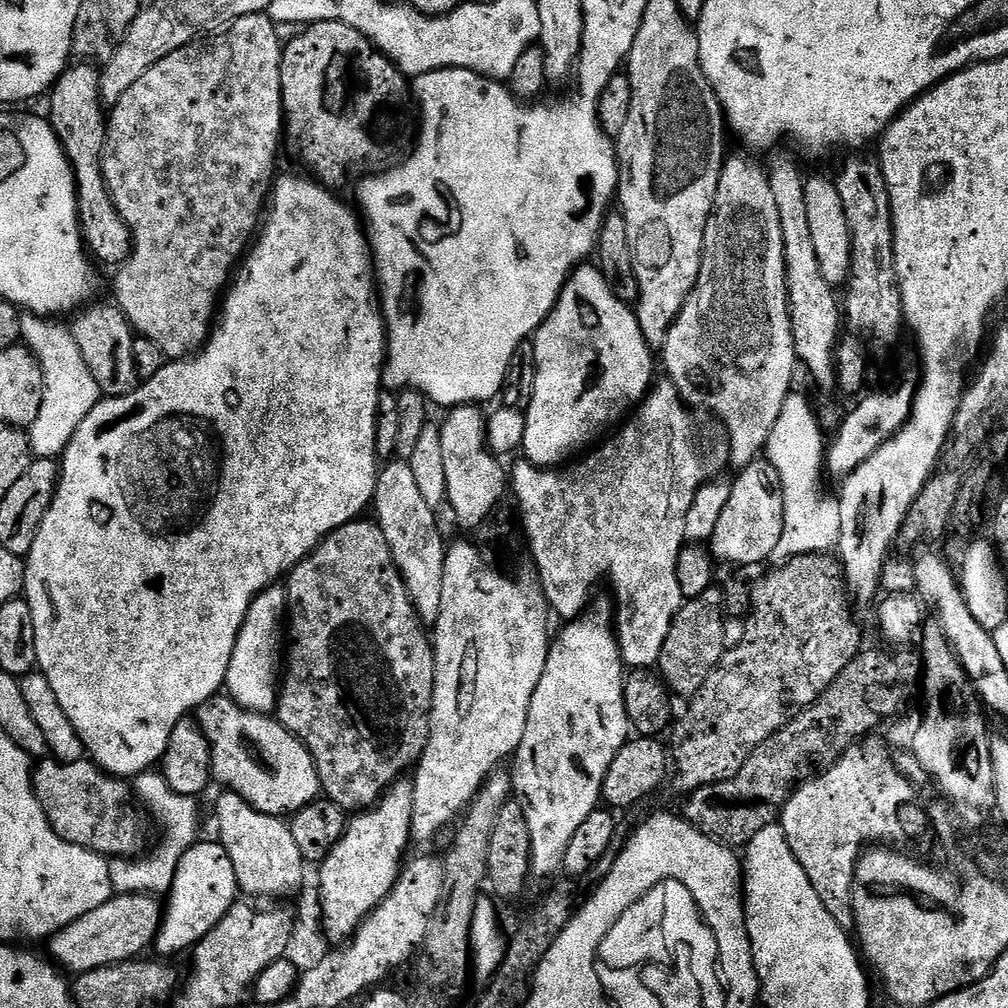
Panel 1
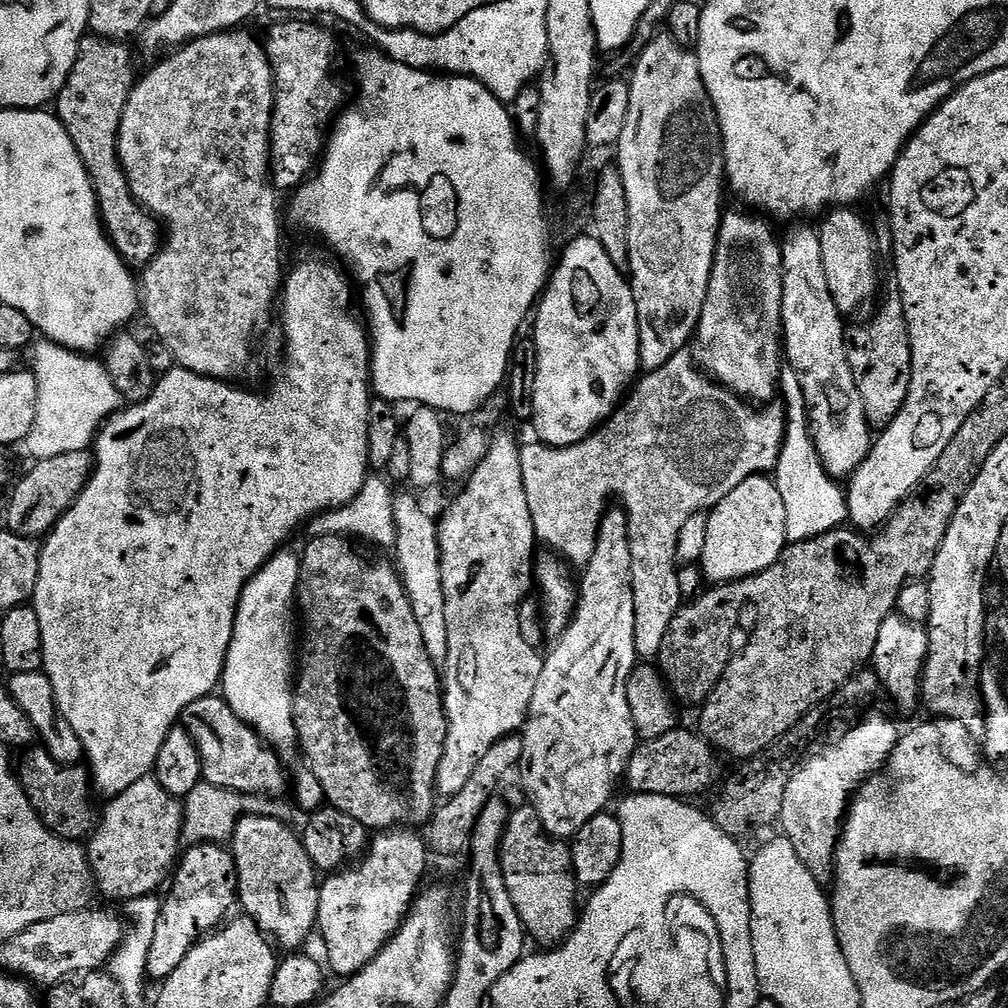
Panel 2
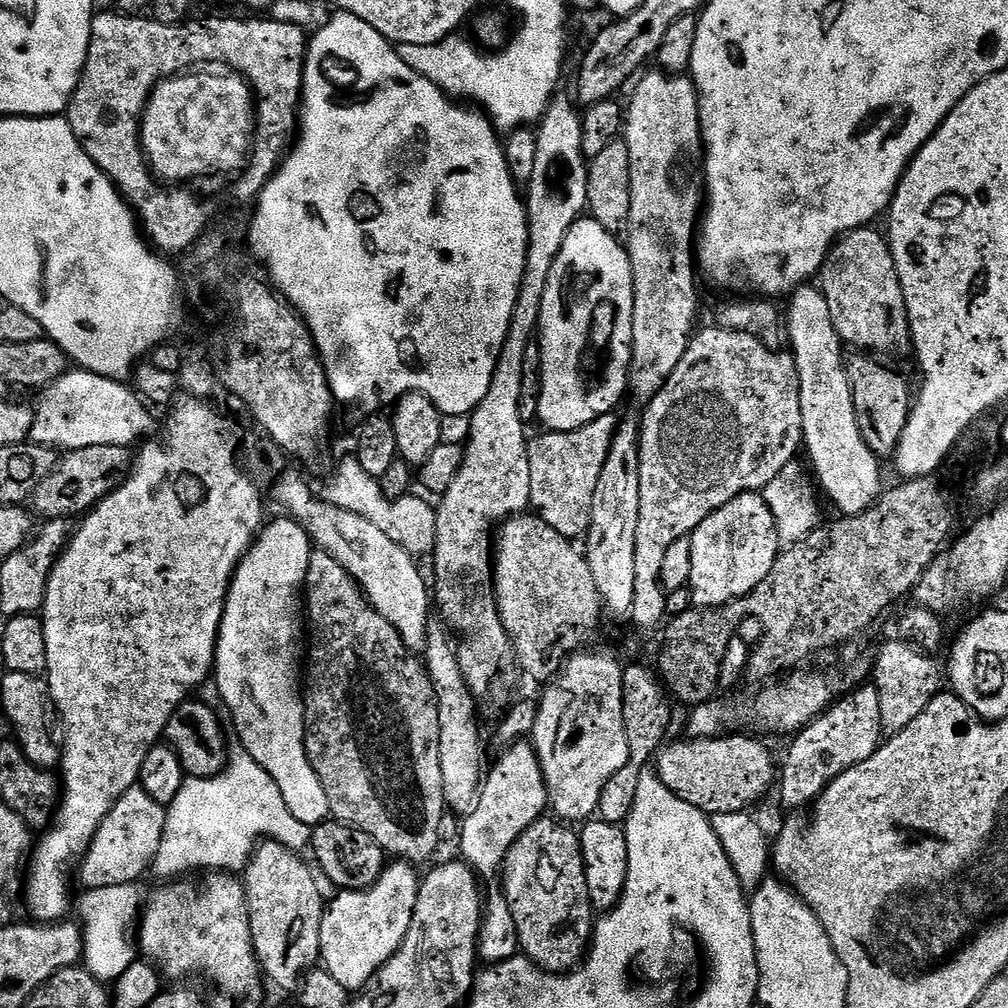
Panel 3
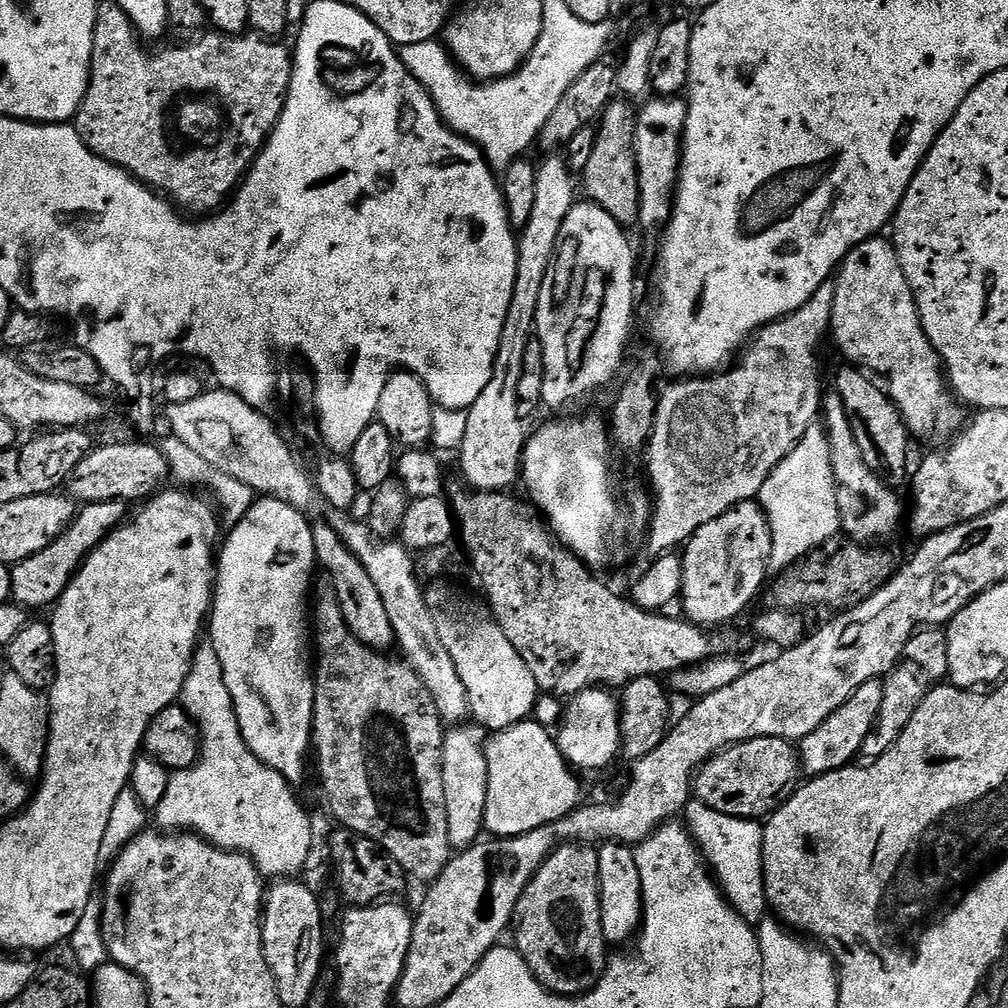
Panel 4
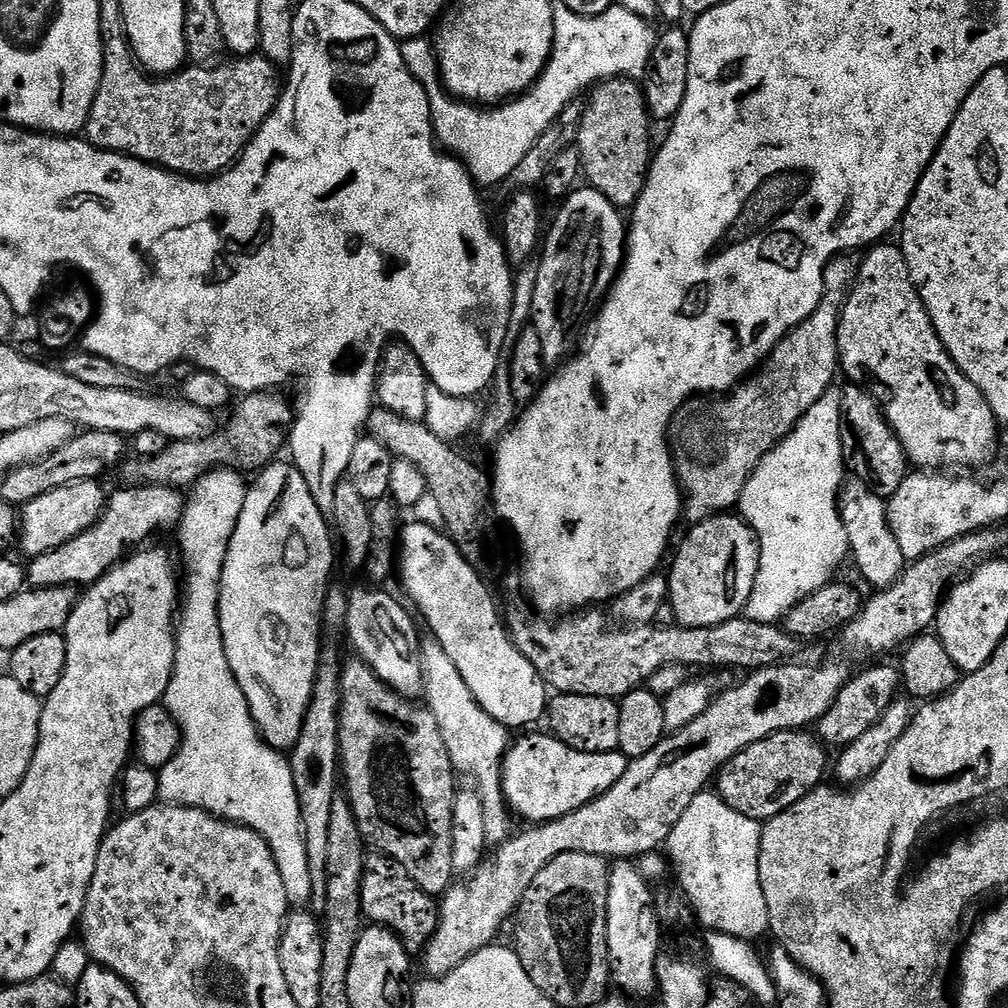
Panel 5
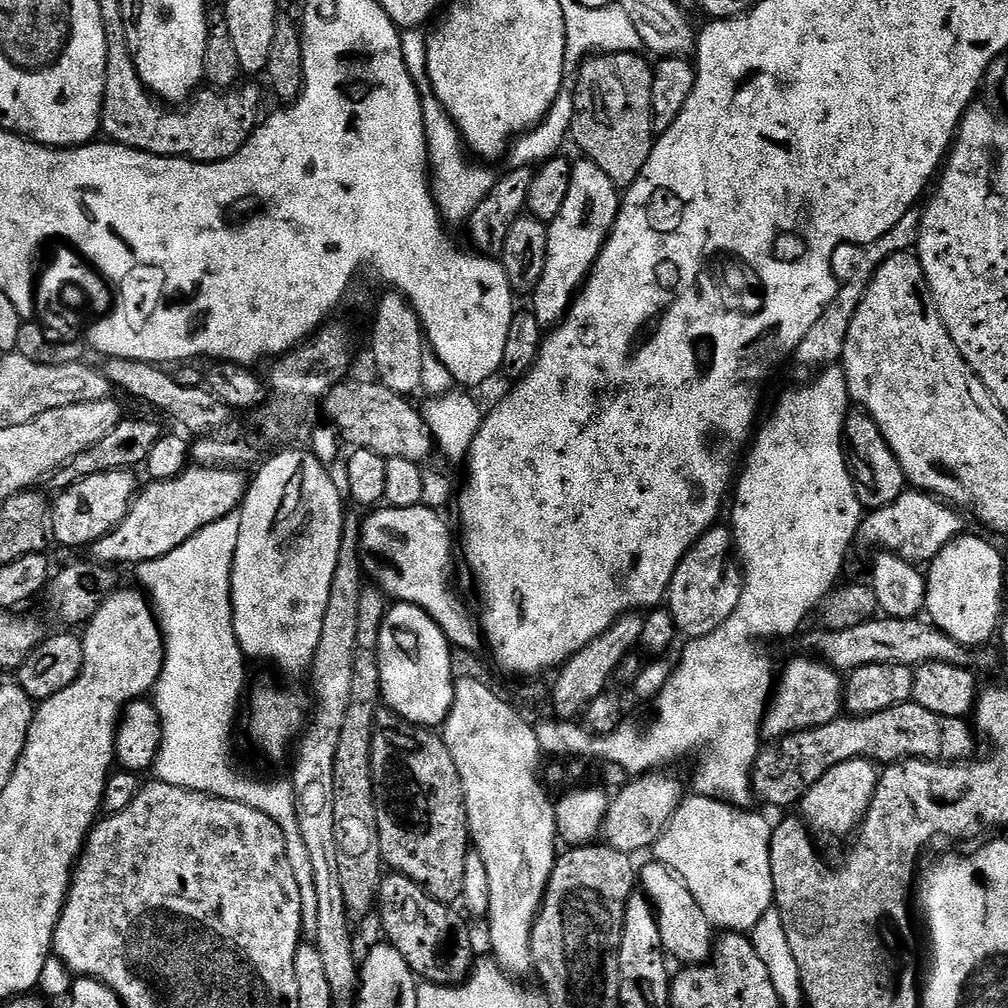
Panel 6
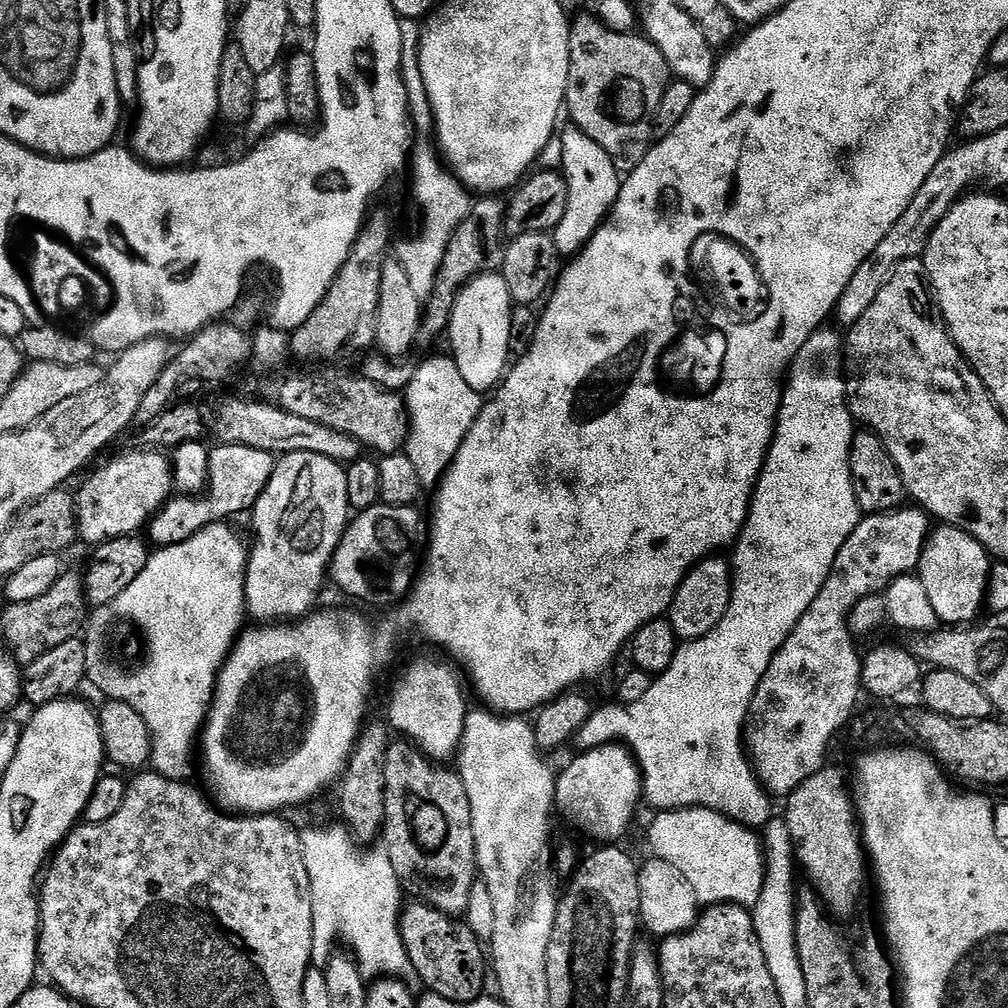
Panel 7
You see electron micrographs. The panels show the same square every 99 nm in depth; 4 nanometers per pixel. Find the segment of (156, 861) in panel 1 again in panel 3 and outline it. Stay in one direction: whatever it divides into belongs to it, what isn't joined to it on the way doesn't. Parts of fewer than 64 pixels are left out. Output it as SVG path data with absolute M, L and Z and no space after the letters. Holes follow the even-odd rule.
M137 786L126 790L126 794L114 802L114 810L106 814L102 826L98 826L98 834L94 834L84 859L80 861L79 883L81 880L84 888L137 883L141 879L139 876L151 869L152 860L159 854L165 809L165 805L146 794L144 788Z

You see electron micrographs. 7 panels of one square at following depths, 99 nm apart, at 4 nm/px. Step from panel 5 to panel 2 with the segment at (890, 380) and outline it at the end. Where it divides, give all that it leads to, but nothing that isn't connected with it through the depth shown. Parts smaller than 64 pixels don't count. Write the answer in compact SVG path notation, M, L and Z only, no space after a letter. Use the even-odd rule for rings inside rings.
M848 206L831 209L821 219L825 220L818 224L826 282L830 286L834 306L838 306L842 314L856 312L863 304L870 303L876 296L876 287L880 284L880 276L876 273L876 248L872 245L872 232L868 229L867 222L852 211L856 210Z

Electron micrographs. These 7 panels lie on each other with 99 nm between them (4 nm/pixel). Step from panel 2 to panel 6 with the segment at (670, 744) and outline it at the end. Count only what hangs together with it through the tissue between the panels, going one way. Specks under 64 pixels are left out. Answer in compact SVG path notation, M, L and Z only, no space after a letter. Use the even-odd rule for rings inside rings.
M914 702L890 706L890 710L869 716L844 714L826 726L807 728L765 743L752 766L752 791L776 808L793 807L799 805L826 770L834 770L842 762L870 760L884 766L907 759L964 762L977 755L975 735L967 719L946 718Z

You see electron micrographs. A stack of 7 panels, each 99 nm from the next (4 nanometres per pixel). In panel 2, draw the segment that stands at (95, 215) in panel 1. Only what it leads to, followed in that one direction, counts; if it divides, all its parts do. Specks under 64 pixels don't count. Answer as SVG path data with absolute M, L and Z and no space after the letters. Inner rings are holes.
M95 34L85 35L78 58L54 101L54 115L66 126L70 142L74 142L80 161L92 179L96 201L100 207L100 220L108 241L124 263L133 270L143 270L158 254L162 243L162 225L149 216L134 198L130 182L122 170L118 154L118 134L122 126L122 114L137 82L136 60L127 43L103 40Z

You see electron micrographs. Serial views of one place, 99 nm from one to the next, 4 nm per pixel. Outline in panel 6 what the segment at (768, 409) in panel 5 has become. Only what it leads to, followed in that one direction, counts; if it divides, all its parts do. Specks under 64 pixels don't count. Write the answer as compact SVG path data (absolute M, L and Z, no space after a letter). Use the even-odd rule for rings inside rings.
M913 210L900 219L894 230L886 230L882 238L869 244L840 244L838 250L834 250L832 272L840 283L836 289L836 297L834 302L830 302L830 306L826 306L826 310L822 310L822 318L814 322L810 334L806 334L806 338L802 338L802 342L796 347L794 360L812 368L811 370L820 370L825 366L835 365L843 357L846 334L850 334L850 322L870 286L872 276L882 266L882 262L886 262L894 254L915 249L920 238L920 217L921 213Z

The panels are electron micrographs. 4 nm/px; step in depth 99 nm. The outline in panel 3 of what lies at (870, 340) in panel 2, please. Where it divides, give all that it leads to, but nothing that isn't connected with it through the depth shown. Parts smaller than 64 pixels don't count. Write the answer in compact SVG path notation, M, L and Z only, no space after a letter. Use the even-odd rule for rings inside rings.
M856 354L847 361L846 367L848 377L852 383L852 393L854 394L854 410L858 414L858 430L862 430L862 438L870 450L882 462L888 462L895 457L898 450L898 442L902 438L902 430L906 430L908 416L912 412L914 403L913 389L908 389L908 380L900 372L895 372L888 364L883 364L883 359L877 358L872 354Z

